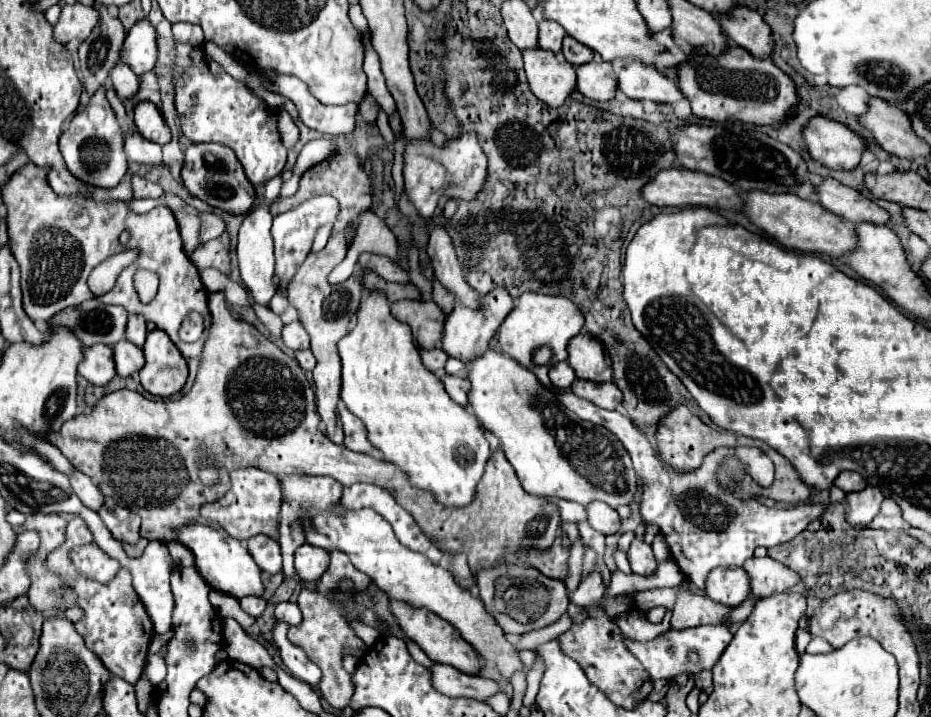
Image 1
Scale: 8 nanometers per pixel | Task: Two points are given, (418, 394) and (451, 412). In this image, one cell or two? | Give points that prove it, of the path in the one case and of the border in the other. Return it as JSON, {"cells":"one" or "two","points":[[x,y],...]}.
{"cells":"one","points":[[431,417]]}

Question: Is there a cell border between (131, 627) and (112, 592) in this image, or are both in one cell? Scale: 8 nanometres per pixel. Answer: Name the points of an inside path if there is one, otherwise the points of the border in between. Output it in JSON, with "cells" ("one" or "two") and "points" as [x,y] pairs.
{"cells":"one","points":[[120,600]]}

